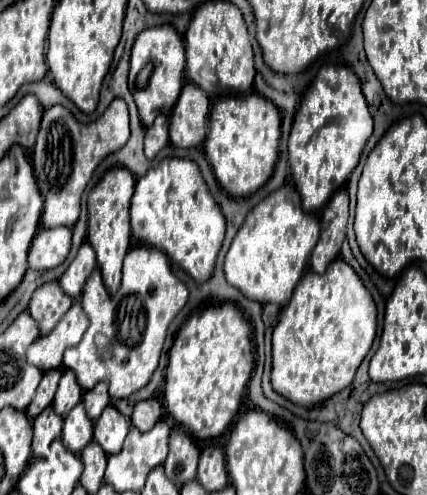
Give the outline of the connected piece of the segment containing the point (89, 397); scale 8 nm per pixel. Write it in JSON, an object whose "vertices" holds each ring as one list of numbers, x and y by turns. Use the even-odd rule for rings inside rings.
{"vertices":[[100,382,96,384,92,390,88,390,84,394,84,406,86,406,86,414,92,422,96,422,102,414,102,410,110,404,110,396,108,396,108,384]]}

